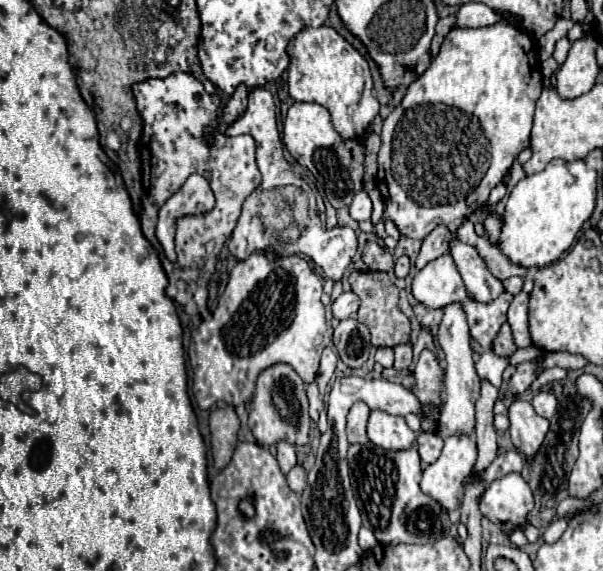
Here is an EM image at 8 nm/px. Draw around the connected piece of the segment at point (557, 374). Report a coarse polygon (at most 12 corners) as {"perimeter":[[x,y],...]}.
{"perimeter":[[549,368],[537,376],[531,388],[539,390],[543,384],[563,380],[567,368]]}

